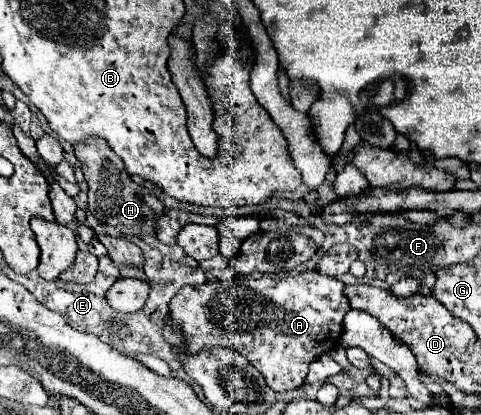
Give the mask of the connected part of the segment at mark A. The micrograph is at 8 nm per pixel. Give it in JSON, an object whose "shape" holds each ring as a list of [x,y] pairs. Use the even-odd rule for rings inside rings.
{"shape":[[[303,271],[295,277],[285,279],[231,279],[217,283],[203,283],[199,287],[181,287],[169,303],[171,323],[183,333],[183,351],[187,355],[197,355],[215,347],[233,347],[247,361],[263,373],[267,385],[273,391],[293,391],[301,387],[309,363],[323,353],[329,353],[341,337],[343,315],[351,309],[349,299],[343,293],[345,283],[335,277],[319,275],[317,271]]]}

